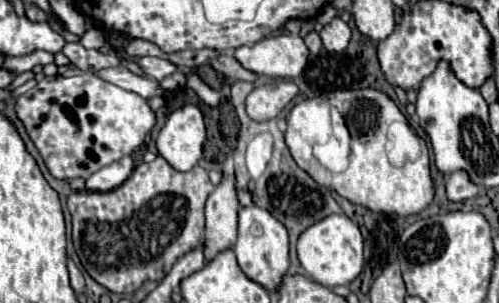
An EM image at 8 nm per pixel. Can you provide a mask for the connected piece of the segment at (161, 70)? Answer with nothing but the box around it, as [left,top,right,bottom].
[135,57,177,81]

